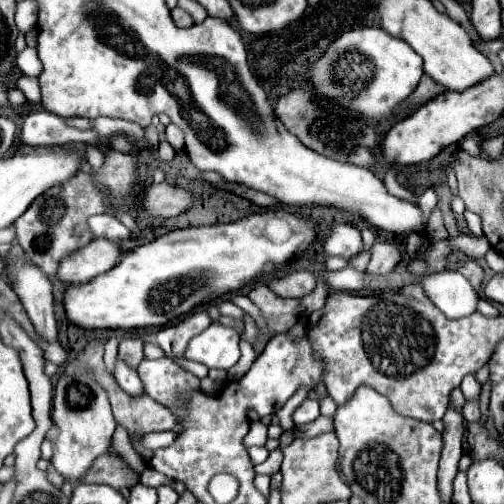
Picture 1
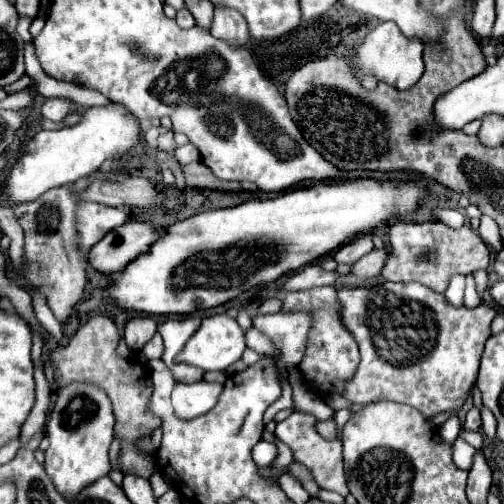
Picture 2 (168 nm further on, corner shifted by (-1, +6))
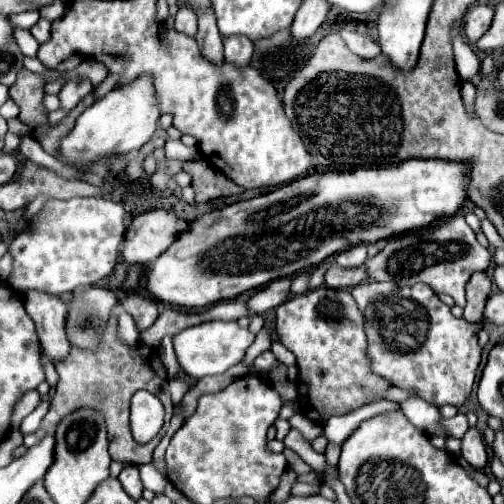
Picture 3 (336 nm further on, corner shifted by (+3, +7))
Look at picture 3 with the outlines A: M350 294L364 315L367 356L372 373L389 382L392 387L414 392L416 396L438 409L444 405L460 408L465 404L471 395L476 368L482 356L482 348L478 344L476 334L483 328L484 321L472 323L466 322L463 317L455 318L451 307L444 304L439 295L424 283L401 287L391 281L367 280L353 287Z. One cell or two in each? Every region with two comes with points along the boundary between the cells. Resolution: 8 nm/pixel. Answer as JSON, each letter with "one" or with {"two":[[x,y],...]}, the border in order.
{"A":"one"}

